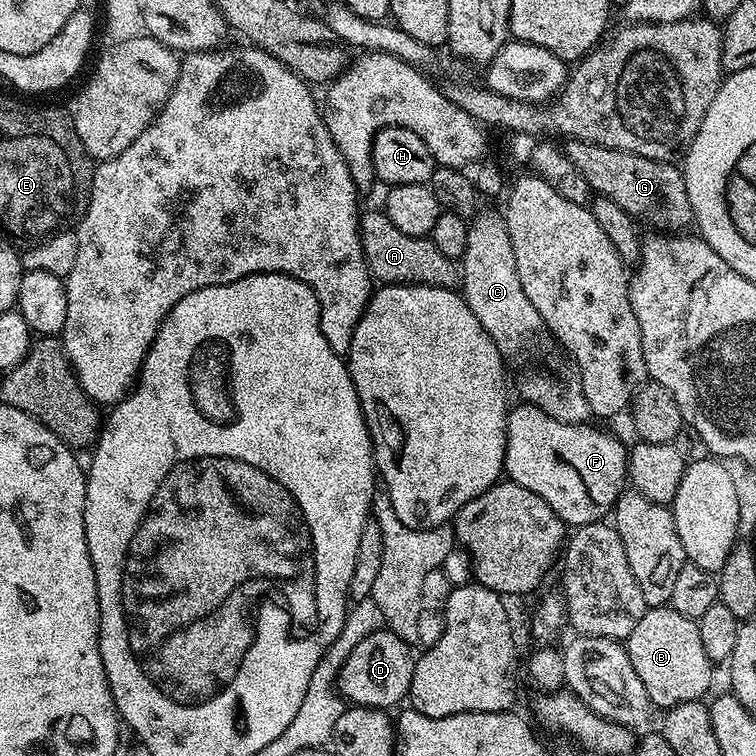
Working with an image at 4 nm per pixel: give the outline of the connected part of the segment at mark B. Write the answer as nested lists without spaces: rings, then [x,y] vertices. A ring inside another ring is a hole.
[[[670,606],[648,608],[638,618],[638,626],[630,630],[626,641],[630,666],[642,678],[646,694],[653,705],[660,710],[678,706],[682,702],[700,700],[712,684],[714,661],[708,657],[698,634],[696,621],[678,614]]]

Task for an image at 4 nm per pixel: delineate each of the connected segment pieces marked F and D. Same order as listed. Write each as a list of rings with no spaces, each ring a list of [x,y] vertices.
[[[520,402],[513,407],[508,414],[508,437],[506,438],[506,454],[504,455],[504,472],[507,479],[518,486],[526,486],[558,518],[568,526],[579,526],[581,524],[595,524],[603,521],[604,516],[613,511],[616,500],[621,492],[625,491],[628,479],[628,454],[629,449],[616,436],[608,432],[599,432],[592,428],[591,423],[567,424],[556,421],[548,416],[540,408],[532,403]]]
[[[381,630],[362,638],[358,646],[350,652],[340,671],[338,691],[349,705],[361,708],[382,708],[392,710],[392,707],[408,696],[412,685],[412,675],[416,669],[413,645],[391,630]]]

